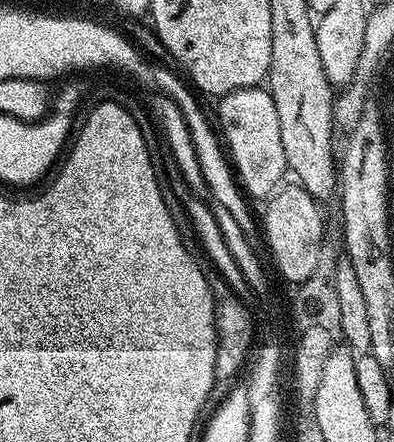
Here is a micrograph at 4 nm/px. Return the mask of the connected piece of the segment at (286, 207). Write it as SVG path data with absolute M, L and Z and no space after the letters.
M299 184L285 185L267 199L264 210L264 238L272 253L276 270L291 284L304 282L314 272L320 259L320 250L326 244L324 218L320 215L317 199L310 196Z

